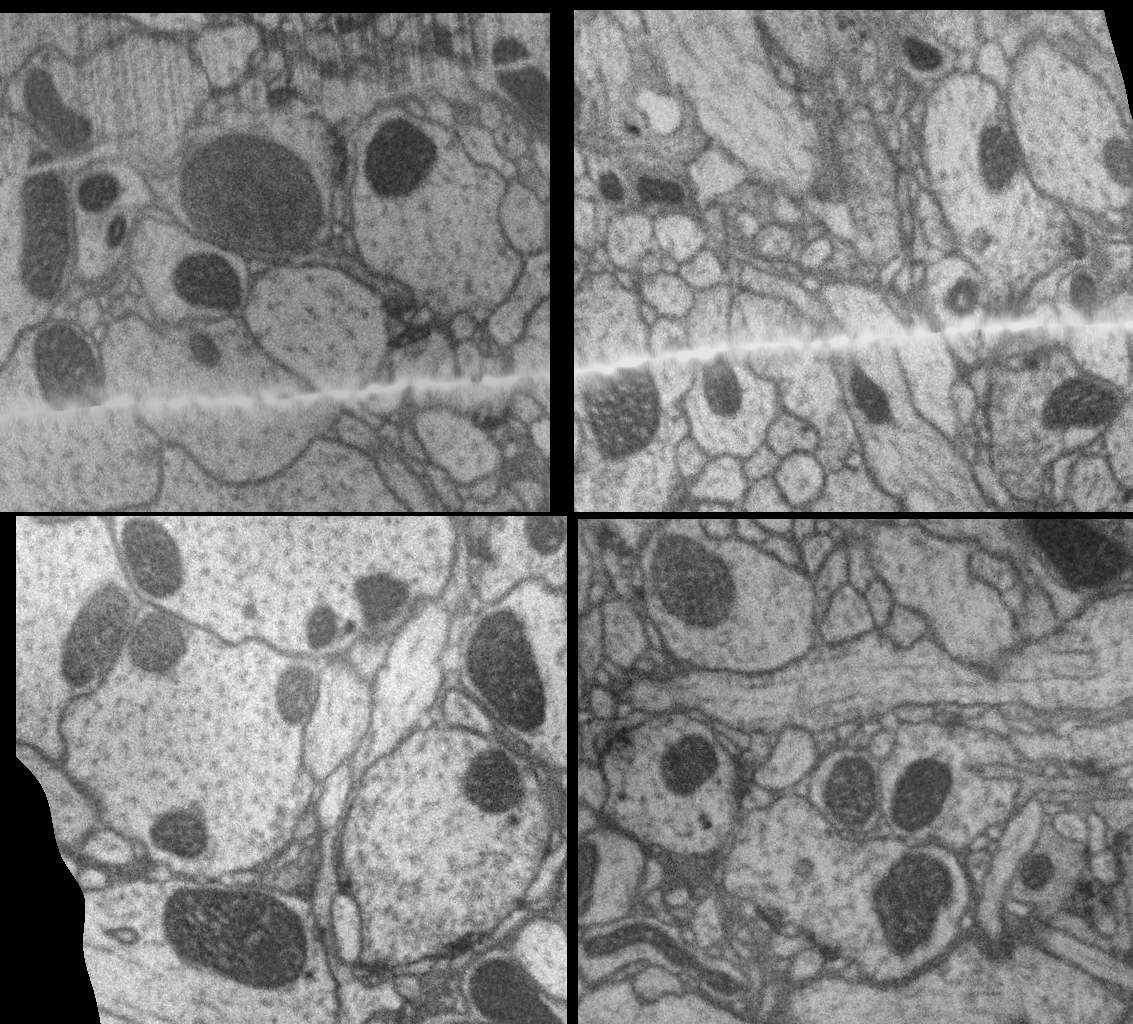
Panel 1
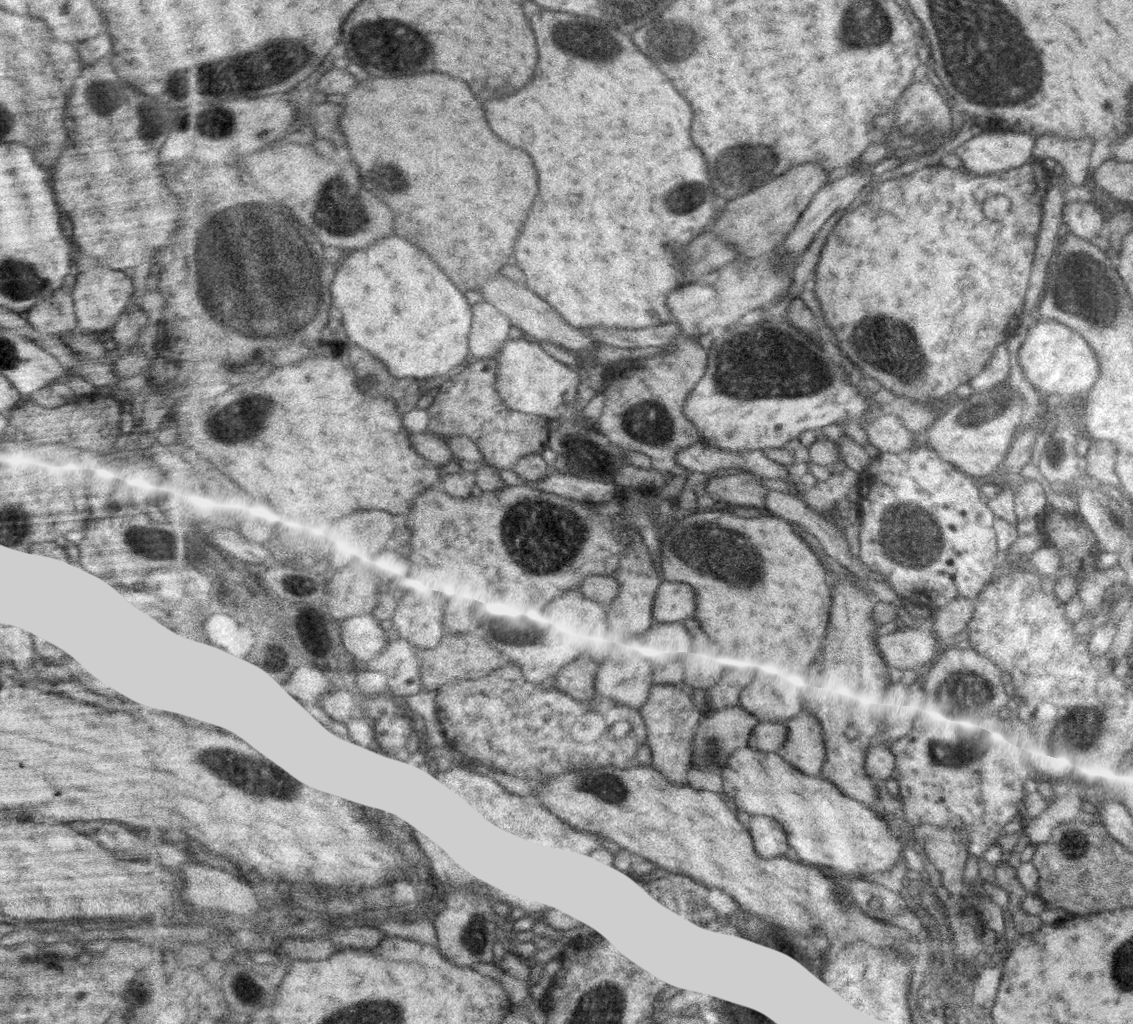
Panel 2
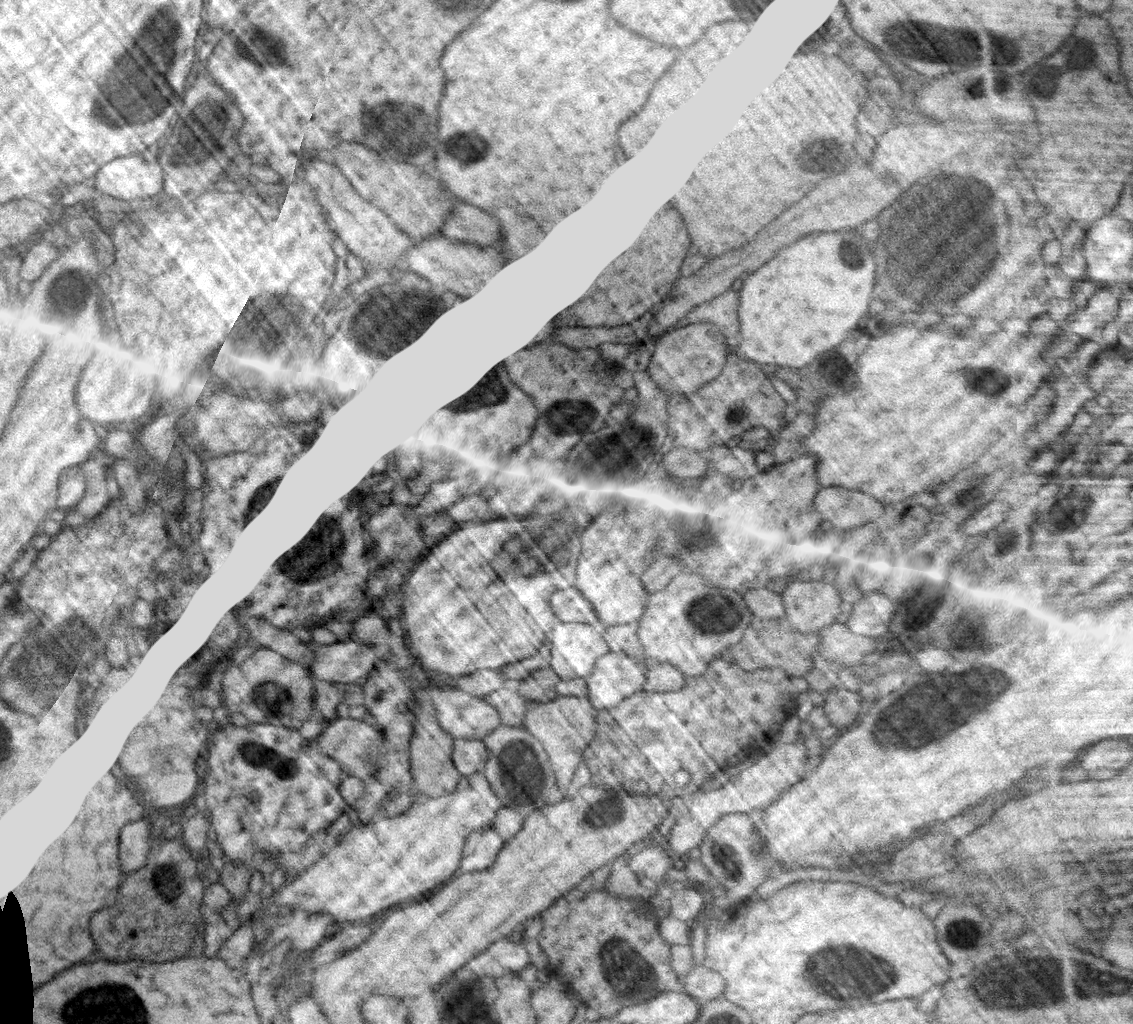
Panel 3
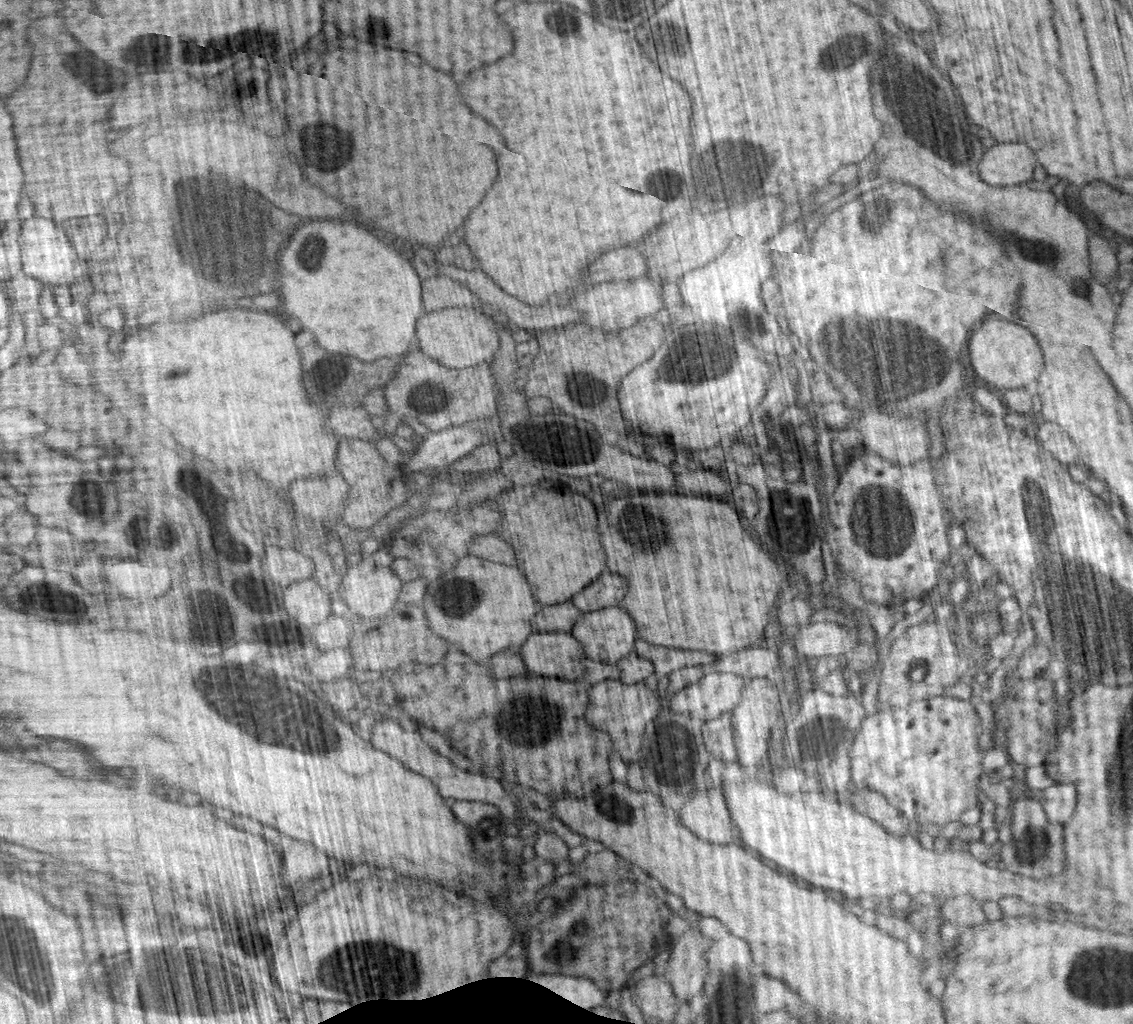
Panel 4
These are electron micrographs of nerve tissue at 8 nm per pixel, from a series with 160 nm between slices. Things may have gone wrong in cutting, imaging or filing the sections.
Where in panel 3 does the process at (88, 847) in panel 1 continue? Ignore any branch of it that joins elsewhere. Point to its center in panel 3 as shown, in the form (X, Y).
(227, 0)

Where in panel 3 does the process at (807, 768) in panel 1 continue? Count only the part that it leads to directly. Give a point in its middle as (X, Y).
(337, 663)

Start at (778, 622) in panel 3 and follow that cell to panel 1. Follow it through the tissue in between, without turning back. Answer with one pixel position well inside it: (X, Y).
(708, 325)

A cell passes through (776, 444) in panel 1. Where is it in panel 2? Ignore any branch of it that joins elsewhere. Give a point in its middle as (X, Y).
(578, 678)

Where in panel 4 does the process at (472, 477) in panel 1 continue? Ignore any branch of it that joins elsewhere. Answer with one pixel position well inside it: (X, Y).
(457, 337)

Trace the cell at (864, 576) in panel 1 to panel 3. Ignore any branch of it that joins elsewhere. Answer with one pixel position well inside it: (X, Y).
(518, 769)

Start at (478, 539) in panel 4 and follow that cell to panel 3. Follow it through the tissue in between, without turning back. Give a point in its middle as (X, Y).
(656, 579)

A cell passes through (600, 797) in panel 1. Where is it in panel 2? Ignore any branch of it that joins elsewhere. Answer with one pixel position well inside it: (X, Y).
(884, 433)

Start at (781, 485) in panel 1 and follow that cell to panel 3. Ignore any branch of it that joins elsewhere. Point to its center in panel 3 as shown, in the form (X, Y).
(613, 677)

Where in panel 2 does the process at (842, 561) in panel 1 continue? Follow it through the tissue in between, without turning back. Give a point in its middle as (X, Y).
(726, 693)

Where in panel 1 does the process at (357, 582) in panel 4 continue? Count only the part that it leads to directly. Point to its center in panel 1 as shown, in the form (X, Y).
(666, 291)

